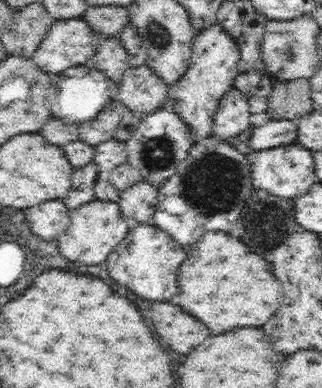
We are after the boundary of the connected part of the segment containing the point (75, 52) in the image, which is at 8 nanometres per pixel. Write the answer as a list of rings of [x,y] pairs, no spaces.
[[[84,18],[56,20],[51,26],[50,32],[40,43],[40,47],[34,52],[32,59],[48,75],[56,75],[67,68],[86,64],[96,56],[100,48],[102,37],[93,31],[93,28]]]

